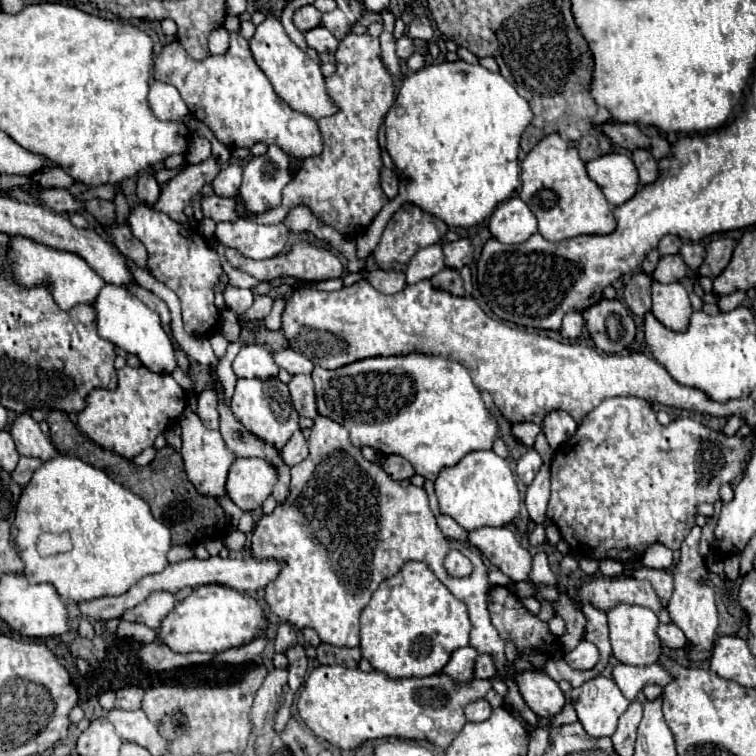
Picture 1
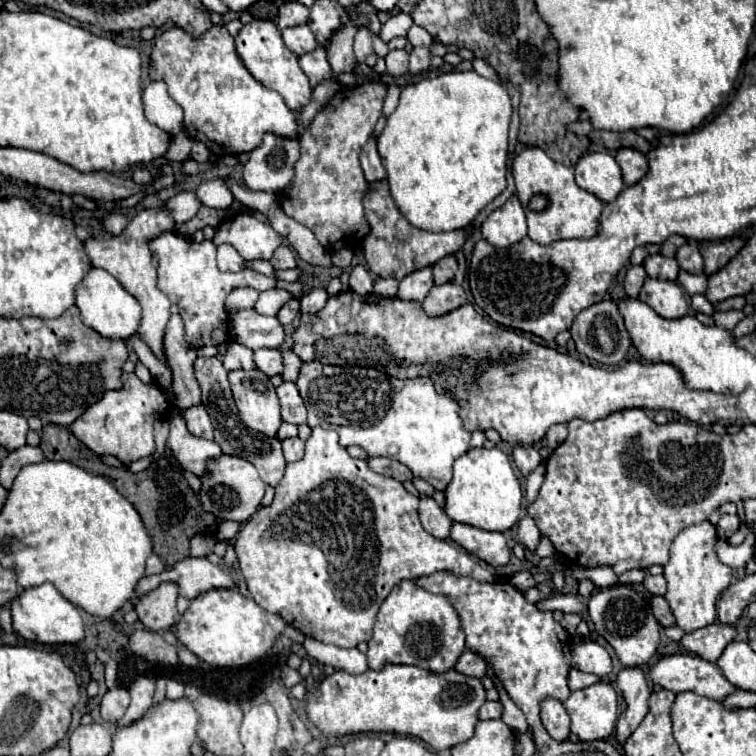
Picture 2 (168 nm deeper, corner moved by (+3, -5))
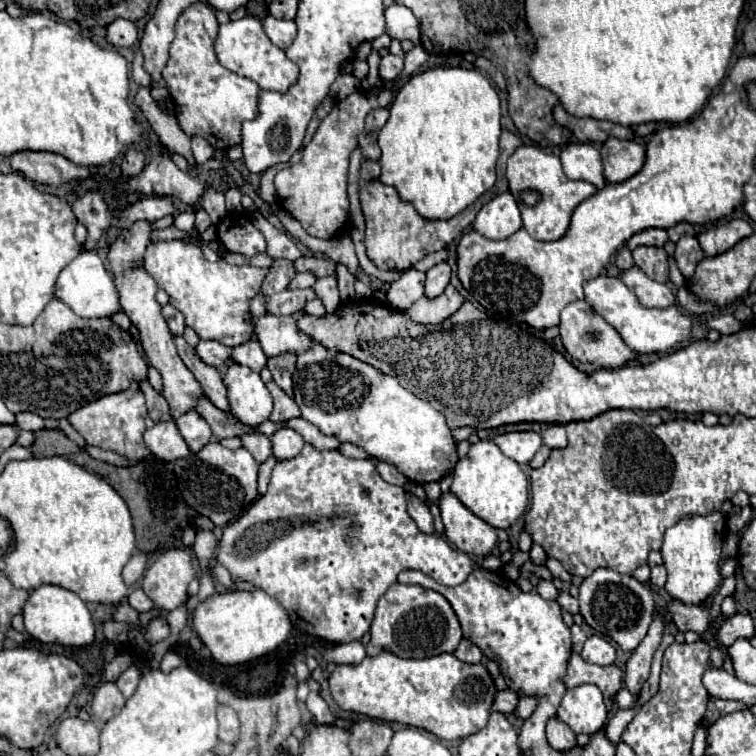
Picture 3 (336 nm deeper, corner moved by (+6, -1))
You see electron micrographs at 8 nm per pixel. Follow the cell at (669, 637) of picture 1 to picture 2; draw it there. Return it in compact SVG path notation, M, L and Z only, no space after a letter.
M713 623L713 625L707 625L703 629L697 629L689 635L685 635L681 639L681 645L687 651L703 657L705 661L715 663L719 659L719 655L723 653L723 649L735 639L735 635L737 635L735 627L723 625L723 623Z

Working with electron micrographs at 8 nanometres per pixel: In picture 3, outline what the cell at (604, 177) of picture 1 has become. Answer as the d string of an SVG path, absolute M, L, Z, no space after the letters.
M572 143L560 153L562 167L568 179L574 181L588 181L596 185L596 189L602 189L608 181L604 177L602 157L596 147L590 143Z

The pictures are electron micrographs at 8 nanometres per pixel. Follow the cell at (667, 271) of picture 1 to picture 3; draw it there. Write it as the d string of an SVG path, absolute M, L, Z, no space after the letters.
M638 247L636 251L632 251L634 255L634 263L638 269L642 269L650 279L666 283L668 281L668 255L664 249L660 247Z

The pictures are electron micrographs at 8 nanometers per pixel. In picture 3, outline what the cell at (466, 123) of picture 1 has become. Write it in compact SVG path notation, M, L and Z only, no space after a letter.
M436 67L418 75L398 91L390 107L390 117L378 133L382 149L380 181L392 185L402 201L414 205L424 219L450 219L496 183L496 159L500 153L500 97L488 77L478 69Z

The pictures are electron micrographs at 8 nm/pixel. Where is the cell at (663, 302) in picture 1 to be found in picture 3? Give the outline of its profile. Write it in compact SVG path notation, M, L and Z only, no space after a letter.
M632 267L620 275L622 283L636 293L640 303L644 307L656 307L656 309L668 309L676 305L676 295L666 283L652 281L644 271Z

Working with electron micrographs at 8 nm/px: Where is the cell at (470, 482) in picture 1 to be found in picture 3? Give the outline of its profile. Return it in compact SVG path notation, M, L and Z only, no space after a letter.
M478 441L470 447L468 455L456 463L452 475L450 493L456 495L462 505L466 505L476 517L484 519L496 529L508 529L528 505L528 479L522 473L520 465L500 453L498 445L492 441Z

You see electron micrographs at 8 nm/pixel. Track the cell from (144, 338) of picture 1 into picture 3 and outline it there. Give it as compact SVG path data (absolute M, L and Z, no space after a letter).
M82 251L68 267L64 267L56 281L56 297L64 301L76 315L88 319L112 317L120 311L120 295L114 287L114 281L106 271L102 259L92 251Z

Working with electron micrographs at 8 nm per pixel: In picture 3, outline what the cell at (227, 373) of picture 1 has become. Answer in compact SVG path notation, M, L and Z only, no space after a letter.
M262 315L262 317L252 317L250 323L254 329L256 339L260 341L264 353L268 357L292 351L292 353L302 353L310 347L312 339L296 329L296 321L292 317L276 317L276 315Z

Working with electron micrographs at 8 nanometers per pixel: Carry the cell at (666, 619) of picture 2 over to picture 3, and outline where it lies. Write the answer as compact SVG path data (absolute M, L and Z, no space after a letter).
M670 601L666 611L670 613L674 625L678 627L678 631L696 631L696 633L704 633L708 629L708 611L700 609L700 607L688 607L680 601Z

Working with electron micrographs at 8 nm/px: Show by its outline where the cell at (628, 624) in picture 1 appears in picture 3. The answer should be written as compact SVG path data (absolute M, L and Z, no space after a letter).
M596 569L590 577L586 577L580 585L578 601L584 621L602 635L608 633L608 637L616 641L622 651L634 651L636 645L640 645L654 617L654 597L650 587L642 585L630 575L620 575L612 569Z

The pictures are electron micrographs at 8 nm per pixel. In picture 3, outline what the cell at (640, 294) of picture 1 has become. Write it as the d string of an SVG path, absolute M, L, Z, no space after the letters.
M622 247L622 251L618 253L618 257L616 257L616 267L618 267L620 271L628 271L628 269L634 267L632 253L628 251L628 247Z

